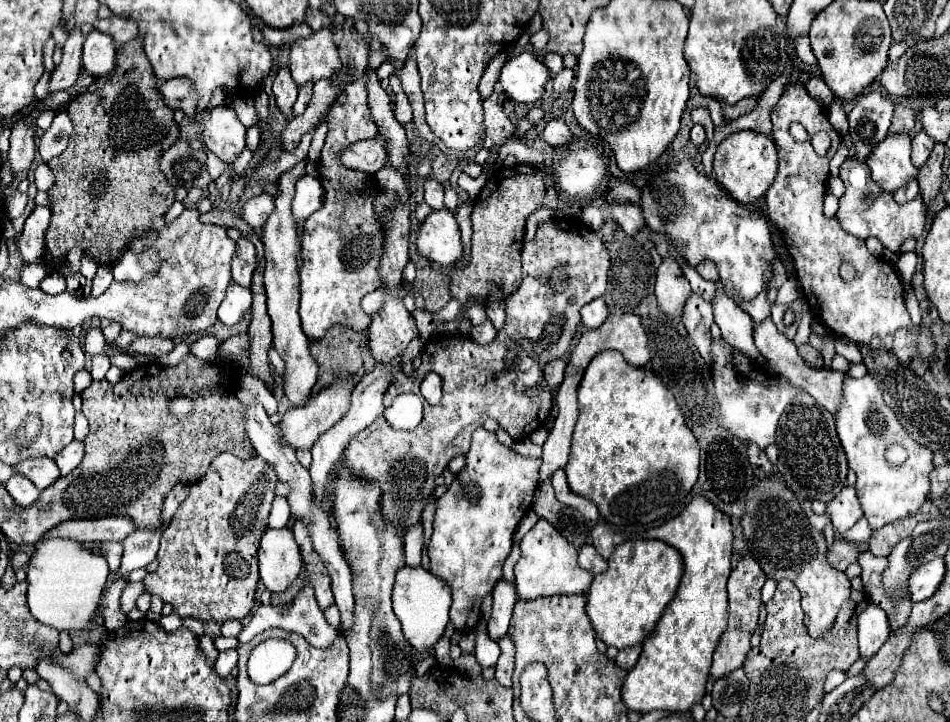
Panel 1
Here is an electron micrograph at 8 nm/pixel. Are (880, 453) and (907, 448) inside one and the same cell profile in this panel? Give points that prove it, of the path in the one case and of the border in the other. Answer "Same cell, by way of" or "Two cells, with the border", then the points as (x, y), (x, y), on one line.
Same cell, by way of (885, 441), (901, 441)

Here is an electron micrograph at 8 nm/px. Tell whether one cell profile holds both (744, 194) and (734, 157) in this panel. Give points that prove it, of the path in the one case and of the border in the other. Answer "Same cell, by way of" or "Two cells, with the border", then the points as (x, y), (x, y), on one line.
Same cell, by way of (741, 175)

